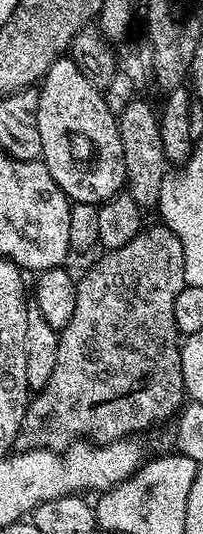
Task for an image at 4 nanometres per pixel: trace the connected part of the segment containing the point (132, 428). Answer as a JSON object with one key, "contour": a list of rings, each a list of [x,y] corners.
{"contour":[[[164,224],[158,226],[147,225],[124,248],[106,250],[103,258],[87,272],[83,278],[77,279],[76,309],[72,311],[72,320],[60,331],[58,335],[59,352],[56,357],[56,368],[52,371],[48,382],[31,397],[28,408],[24,412],[22,427],[18,433],[16,443],[18,450],[66,450],[73,442],[85,439],[89,436],[95,443],[114,442],[118,438],[141,435],[141,430],[150,430],[157,422],[173,419],[184,404],[187,397],[184,376],[182,375],[182,347],[180,335],[176,328],[176,296],[185,288],[184,280],[184,244]]]}

